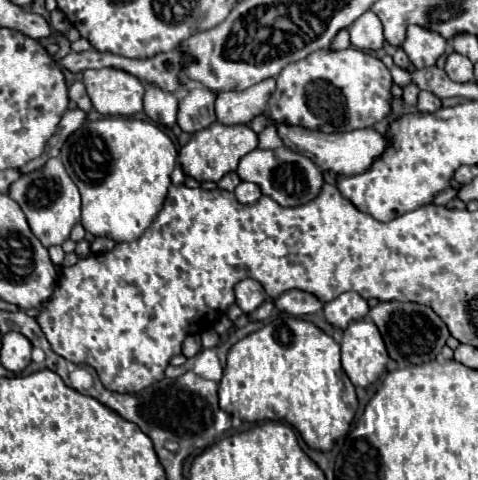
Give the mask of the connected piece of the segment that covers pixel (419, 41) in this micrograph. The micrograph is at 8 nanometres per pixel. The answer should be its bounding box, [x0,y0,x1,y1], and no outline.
[401,26,447,68]

